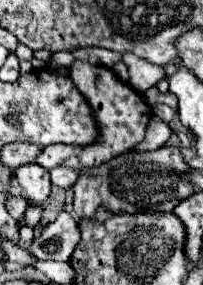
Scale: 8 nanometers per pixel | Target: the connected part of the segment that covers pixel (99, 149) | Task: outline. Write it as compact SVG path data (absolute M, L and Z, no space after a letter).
M75 61L69 67L69 77L73 79L79 93L85 97L89 107L93 109L93 117L97 121L99 137L95 143L87 147L77 145L49 145L37 157L37 163L45 169L53 169L57 165L71 167L71 169L85 169L85 167L99 167L109 159L135 149L145 139L145 129L151 121L151 107L145 103L139 91L123 83L111 69L101 65L91 65L85 61Z

